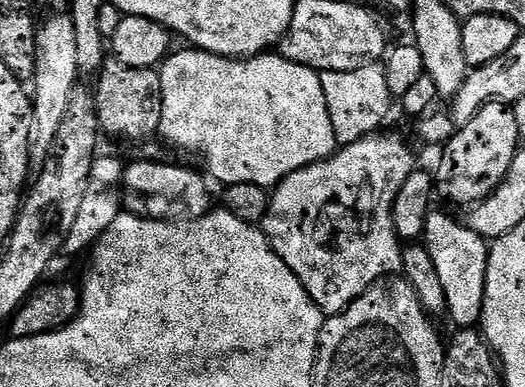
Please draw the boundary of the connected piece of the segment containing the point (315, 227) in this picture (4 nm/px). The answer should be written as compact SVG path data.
M374 134L365 136L359 141L353 141L350 144L338 147L332 156L328 156L325 160L315 162L306 168L295 170L295 174L291 174L287 178L283 178L276 188L272 189L269 198L269 209L263 221L263 231L270 246L275 250L275 254L279 258L283 258L283 262L287 262L287 266L291 266L291 270L299 278L299 282L303 282L303 286L307 290L307 294L319 306L319 310L326 317L338 316L340 312L351 306L351 302L364 294L367 289L374 287L378 283L380 276L389 276L393 278L401 272L401 254L403 251L402 241L397 239L397 231L393 225L393 207L395 206L395 198L399 194L399 190L403 190L403 182L407 182L407 178L418 167L417 160L413 157L413 152L409 149L409 144L401 136L381 136L382 134Z

